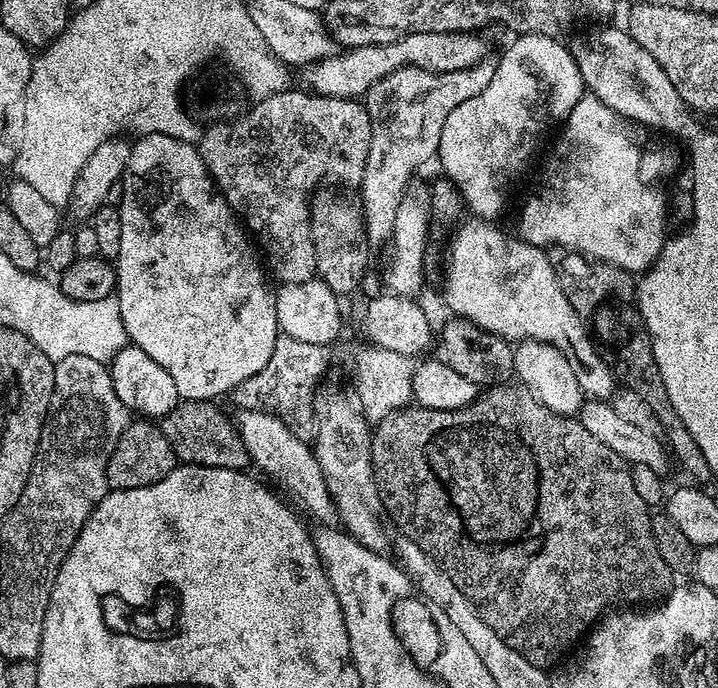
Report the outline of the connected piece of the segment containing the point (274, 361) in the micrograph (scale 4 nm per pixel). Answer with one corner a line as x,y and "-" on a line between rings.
277,335
270,362
262,366
258,374
250,374
246,382
238,382
238,386
230,394
230,400
240,408
277,416
291,432
301,438
311,437
314,432
314,401
321,387
320,379
328,372
332,350
327,344
298,342
298,338

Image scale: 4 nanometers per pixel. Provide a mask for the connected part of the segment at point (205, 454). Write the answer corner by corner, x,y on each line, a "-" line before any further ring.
181,400
159,421
166,442
174,450
181,465
197,464
203,468
234,468
244,470
249,467
248,451
242,438
236,433
235,423
210,400

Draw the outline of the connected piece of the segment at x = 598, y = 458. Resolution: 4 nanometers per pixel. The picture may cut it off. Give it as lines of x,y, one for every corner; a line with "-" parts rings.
511,383
485,387
473,404
458,410
411,406
400,408
397,412
385,412
381,420
375,421
372,432
372,480
376,484
376,494
386,516
388,511
389,518
400,527
403,536
413,540
431,560
440,563
440,568
446,570
450,578
454,578
454,586
466,594
486,626
490,626
490,630
494,630
494,634
498,634
506,646
522,654
526,662
548,670
559,665
581,643
580,635
613,606
644,606
649,602
663,601
674,587
674,573
658,554
652,537
654,516
634,490
630,464
610,450
610,447
598,442
582,425
573,429
574,434
570,434
570,430
565,430
562,436
544,432
544,412
547,407
542,406
542,402
538,402
538,398
534,398
527,388
512,387

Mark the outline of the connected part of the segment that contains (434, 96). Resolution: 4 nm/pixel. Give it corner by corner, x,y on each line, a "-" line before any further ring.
492,54
466,70
443,74
425,68
397,68
396,72
379,80
363,97
362,103
370,114
370,154
366,158
366,174
362,174
358,199
364,209
364,229
369,245
387,245
394,230
398,205
402,203
402,194
414,178
415,172
412,171
423,160
431,156
433,159
439,153
442,126
446,126
450,110
462,106
466,98
482,94
494,79
494,70
498,70
498,59

